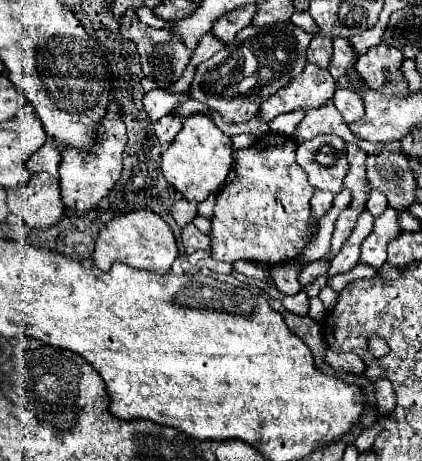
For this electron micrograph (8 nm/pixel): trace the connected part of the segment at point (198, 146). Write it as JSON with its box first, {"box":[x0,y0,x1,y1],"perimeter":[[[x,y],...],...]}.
{"box":[163,114,233,202],"perimeter":[[[191,114],[183,120],[181,132],[175,136],[173,144],[163,152],[163,174],[169,184],[175,186],[187,200],[203,202],[211,192],[215,192],[227,178],[233,166],[233,144],[227,134],[223,134],[209,114]]]}

